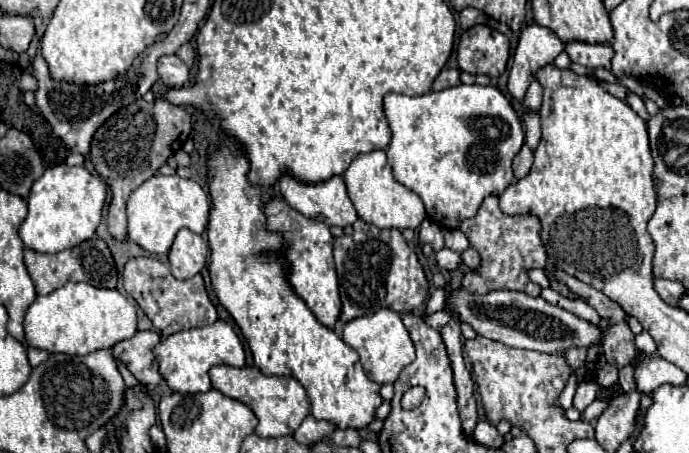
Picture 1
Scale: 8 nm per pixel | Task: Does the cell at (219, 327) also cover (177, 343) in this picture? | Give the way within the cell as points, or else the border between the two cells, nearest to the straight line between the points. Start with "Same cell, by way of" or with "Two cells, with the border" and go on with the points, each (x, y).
Same cell, by way of (199, 349)

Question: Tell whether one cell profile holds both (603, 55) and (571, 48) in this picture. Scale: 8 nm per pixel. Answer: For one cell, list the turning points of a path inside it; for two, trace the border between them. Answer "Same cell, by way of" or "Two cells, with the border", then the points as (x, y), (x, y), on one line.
Same cell, by way of (603, 54)

